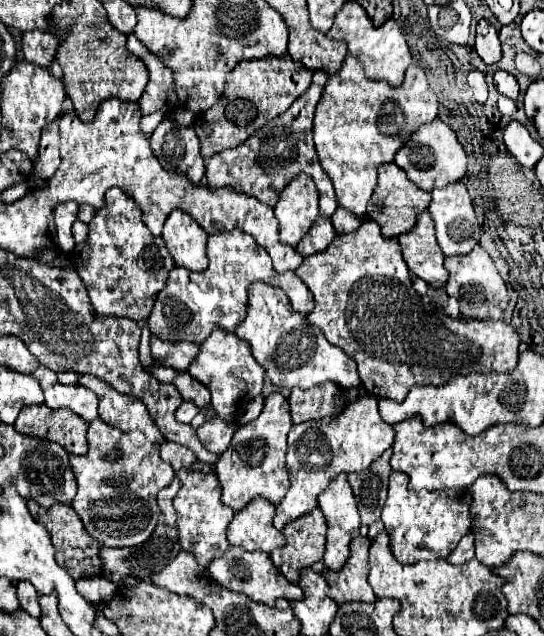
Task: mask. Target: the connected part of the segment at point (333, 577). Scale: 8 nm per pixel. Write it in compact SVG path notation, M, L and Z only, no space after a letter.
M357 536L351 542L351 556L347 558L347 564L339 572L327 572L325 568L319 570L321 576L327 580L327 594L337 602L345 604L349 600L361 600L361 602L373 602L375 594L367 582L369 574L369 540L365 536Z

